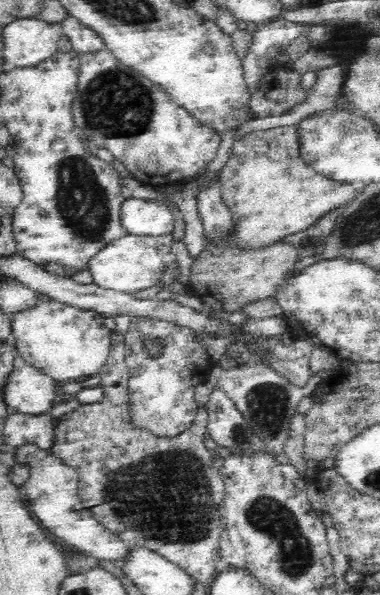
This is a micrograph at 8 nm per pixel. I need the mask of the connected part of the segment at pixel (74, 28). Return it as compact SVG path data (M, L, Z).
M72 16L61 24L62 33L70 38L73 49L84 54L96 54L106 48L104 39L98 31L86 26L80 19Z

